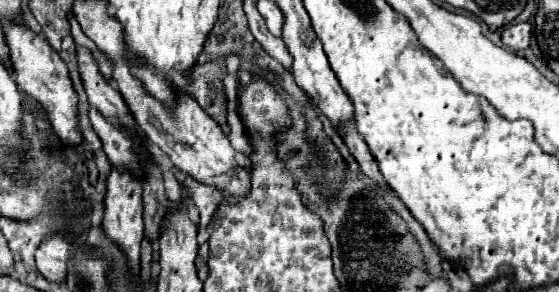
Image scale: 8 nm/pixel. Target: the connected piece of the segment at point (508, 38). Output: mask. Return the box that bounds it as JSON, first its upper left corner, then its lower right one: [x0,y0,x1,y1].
[502,23,532,51]

